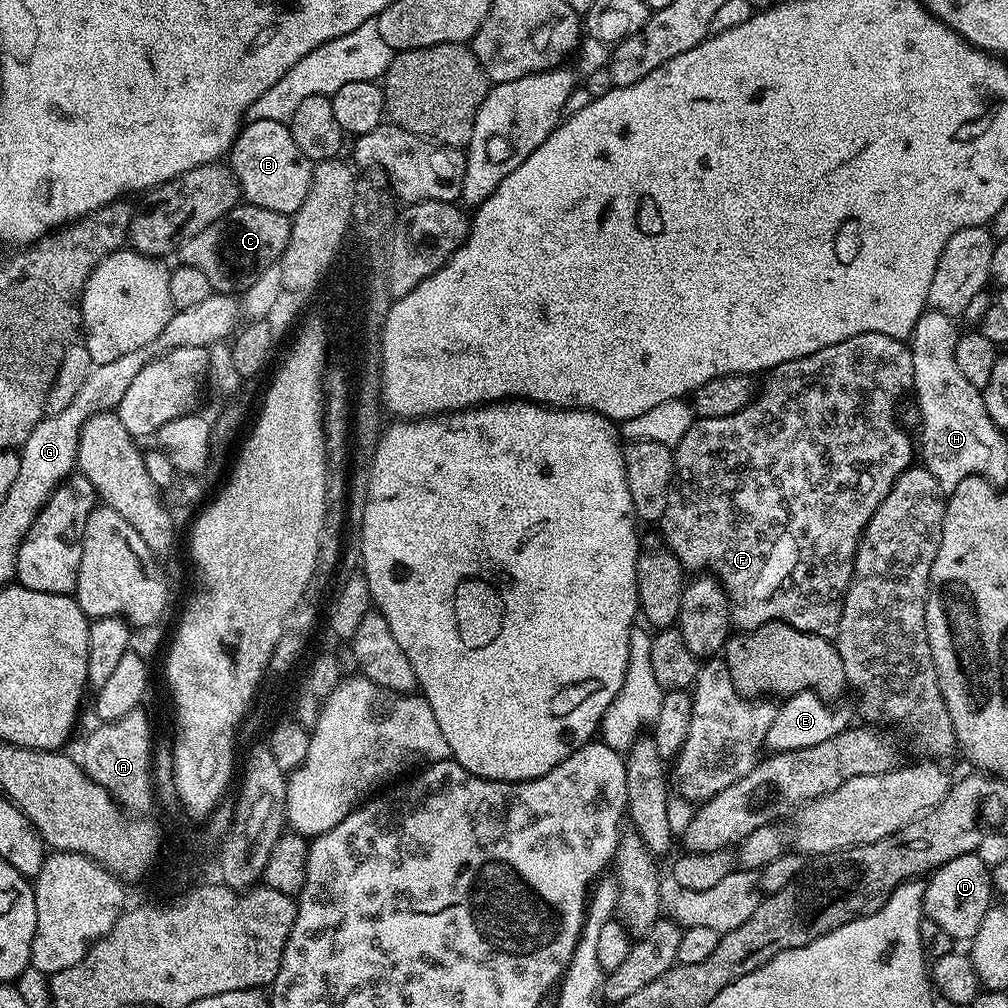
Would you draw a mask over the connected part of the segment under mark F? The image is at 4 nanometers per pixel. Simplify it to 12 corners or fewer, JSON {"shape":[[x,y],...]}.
{"shape":[[911,347],[779,364],[674,448],[659,535],[731,623],[835,637],[913,467]]}

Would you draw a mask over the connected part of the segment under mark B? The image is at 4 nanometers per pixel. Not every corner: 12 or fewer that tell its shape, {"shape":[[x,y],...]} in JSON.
{"shape":[[248,120],[230,171],[254,206],[295,214],[313,161],[285,122]]}

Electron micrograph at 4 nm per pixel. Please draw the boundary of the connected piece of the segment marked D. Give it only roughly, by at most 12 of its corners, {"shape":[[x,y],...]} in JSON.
{"shape":[[967,852],[927,877],[924,915],[971,941],[994,903],[992,873]]}

